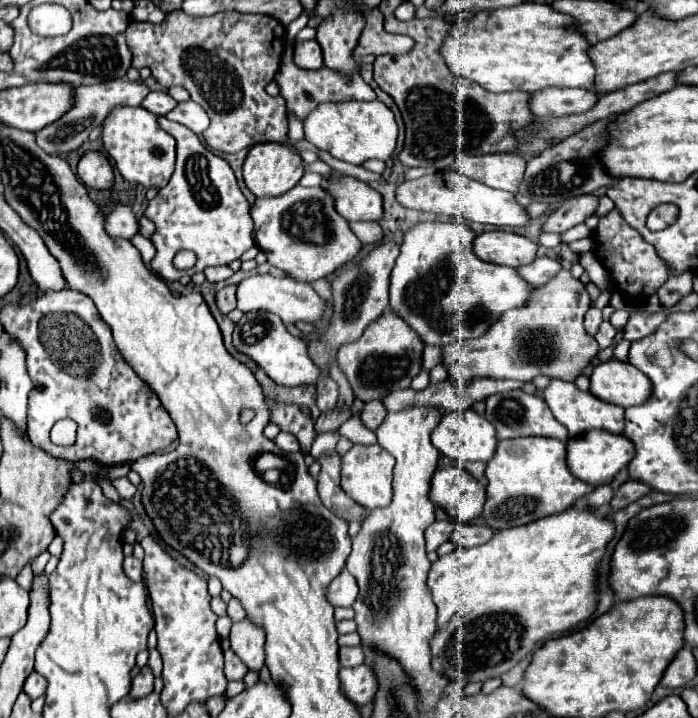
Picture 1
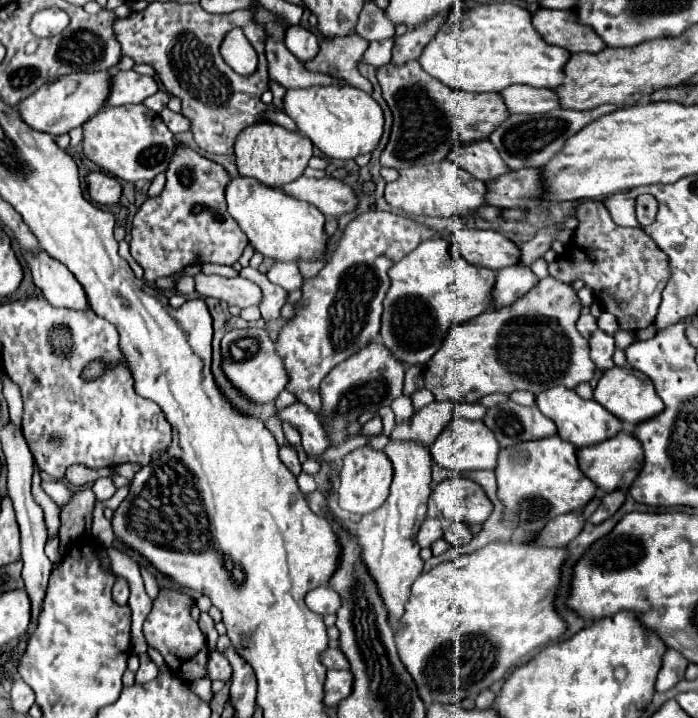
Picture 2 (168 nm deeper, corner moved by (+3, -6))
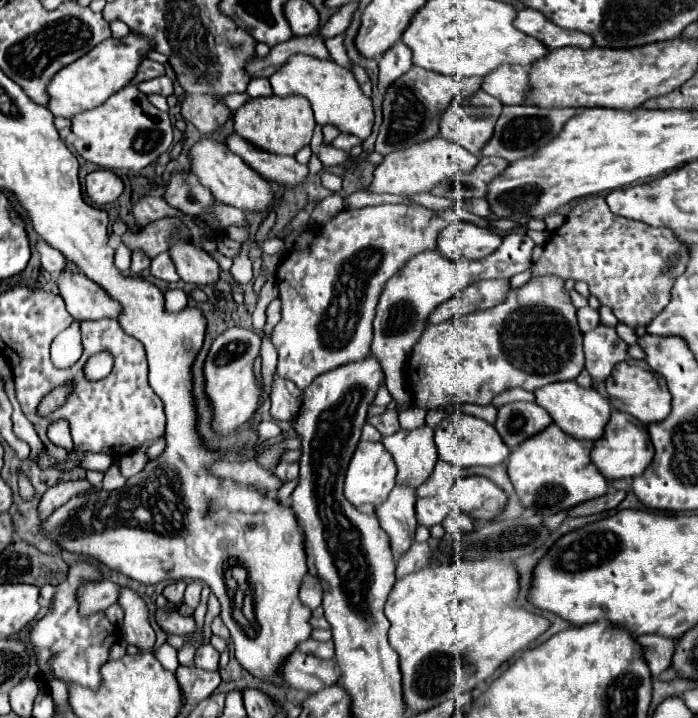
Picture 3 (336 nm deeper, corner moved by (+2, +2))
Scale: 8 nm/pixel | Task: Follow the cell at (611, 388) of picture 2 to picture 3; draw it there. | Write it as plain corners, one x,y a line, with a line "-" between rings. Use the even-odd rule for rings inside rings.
624,360
620,364
616,364
616,368
612,370
612,374
606,380
606,392
610,398
610,404
614,410
626,412
636,416
642,424
650,424
650,422
660,422
668,416
670,412
670,392
666,388
666,382
660,374
652,372
648,368
648,364
644,360

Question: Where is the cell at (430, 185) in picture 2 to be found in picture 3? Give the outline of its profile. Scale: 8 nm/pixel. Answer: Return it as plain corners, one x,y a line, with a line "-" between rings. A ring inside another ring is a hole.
436,138
436,140
428,140
424,144
410,146
408,150
400,150
400,152
392,152
392,154
384,156
384,162
374,172
374,182
372,182
370,190
378,192
378,194
388,192
388,194
404,194
404,196
432,192
438,184
452,178
454,174
472,172
476,164
478,164
478,158
472,156
468,150
460,148
458,144
448,142
444,138

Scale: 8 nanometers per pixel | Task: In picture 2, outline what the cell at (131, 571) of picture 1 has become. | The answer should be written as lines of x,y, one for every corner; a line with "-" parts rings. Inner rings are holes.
117,578
117,582
115,582
115,586
113,586
113,600
115,600
115,604
127,604
127,600
129,600
129,584
127,584
127,580
125,578

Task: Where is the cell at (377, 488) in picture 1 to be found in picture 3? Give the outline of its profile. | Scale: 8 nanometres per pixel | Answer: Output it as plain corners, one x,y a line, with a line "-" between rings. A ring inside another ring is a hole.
360,440
356,446
356,452
348,464
348,472
346,472
344,496
348,498
348,502
352,502
354,506
360,506
366,502
378,506
388,498
394,484
396,484
396,464
394,464
390,452
384,448
384,444

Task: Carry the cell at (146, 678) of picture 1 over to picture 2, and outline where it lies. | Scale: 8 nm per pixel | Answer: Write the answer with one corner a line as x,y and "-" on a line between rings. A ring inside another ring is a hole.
139,654
139,670
135,672
135,682
145,684
159,674
157,664
149,658
149,654

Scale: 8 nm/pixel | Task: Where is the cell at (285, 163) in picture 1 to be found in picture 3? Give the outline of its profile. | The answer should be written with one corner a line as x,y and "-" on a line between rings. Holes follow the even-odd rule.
268,96
268,98
252,98
242,108
234,112
234,128
240,138
256,146
258,150
270,152
270,154
284,154
284,156
296,156
304,146
310,144
312,132
314,132
314,114
310,104
302,96

